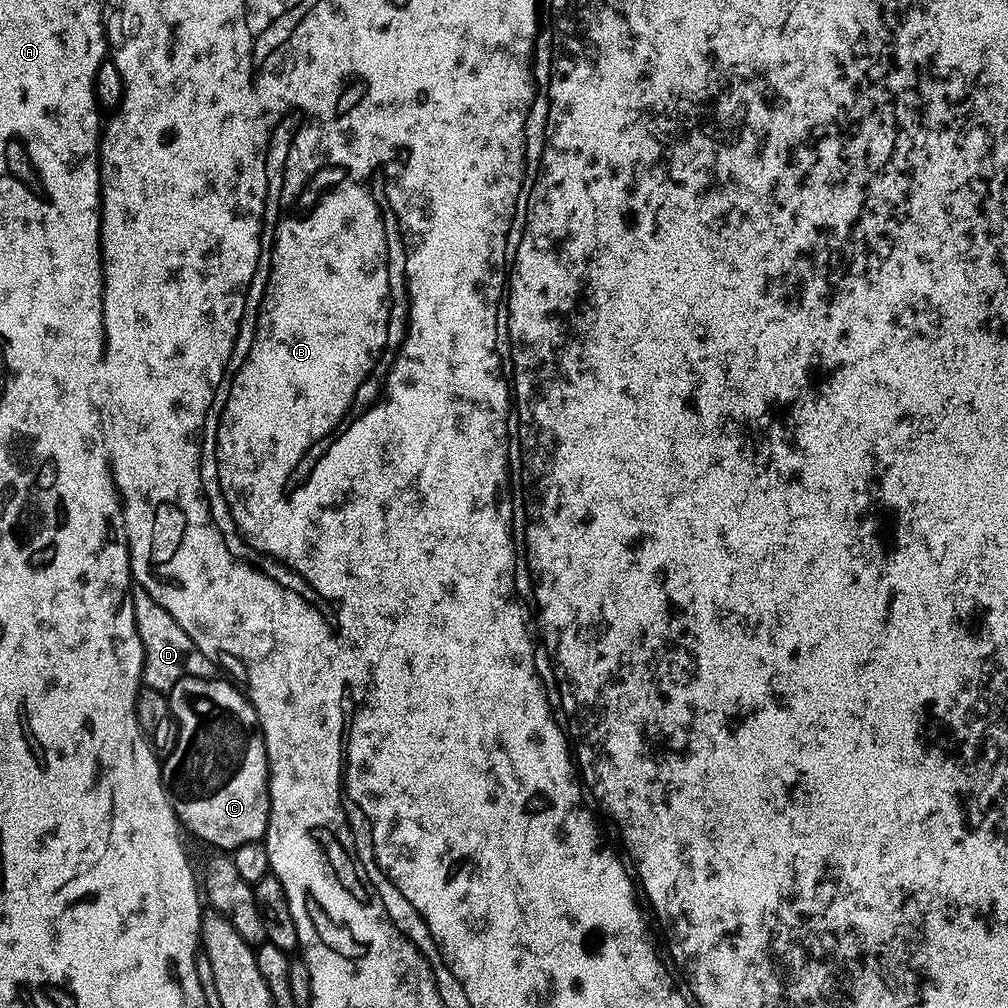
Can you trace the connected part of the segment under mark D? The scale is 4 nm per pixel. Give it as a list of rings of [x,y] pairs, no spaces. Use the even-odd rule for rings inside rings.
[[[140,577],[133,579],[132,600],[135,602],[135,620],[139,637],[144,644],[145,687],[168,696],[174,686],[187,676],[203,680],[213,679],[217,675],[217,663],[194,645],[193,639],[158,602],[155,602],[147,593],[147,589],[148,584],[144,584]]]

